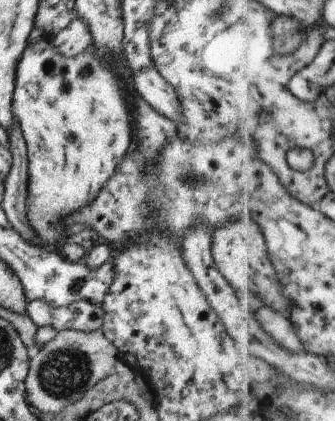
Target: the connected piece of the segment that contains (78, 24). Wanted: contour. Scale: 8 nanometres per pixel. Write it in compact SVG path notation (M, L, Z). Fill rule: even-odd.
M76 17L64 30L50 37L50 40L58 52L66 57L75 57L93 48L91 32L80 17Z

